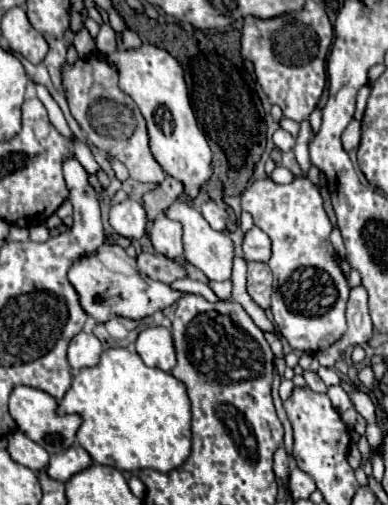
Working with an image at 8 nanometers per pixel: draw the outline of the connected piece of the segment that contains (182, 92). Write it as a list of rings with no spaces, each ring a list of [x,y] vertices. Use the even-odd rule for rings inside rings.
[[[143,43],[133,51],[117,51],[109,55],[109,59],[119,71],[121,91],[133,97],[147,121],[153,157],[165,173],[173,175],[185,185],[187,195],[195,197],[211,175],[211,149],[191,109],[189,91],[183,77],[185,69],[171,53],[149,43]]]

